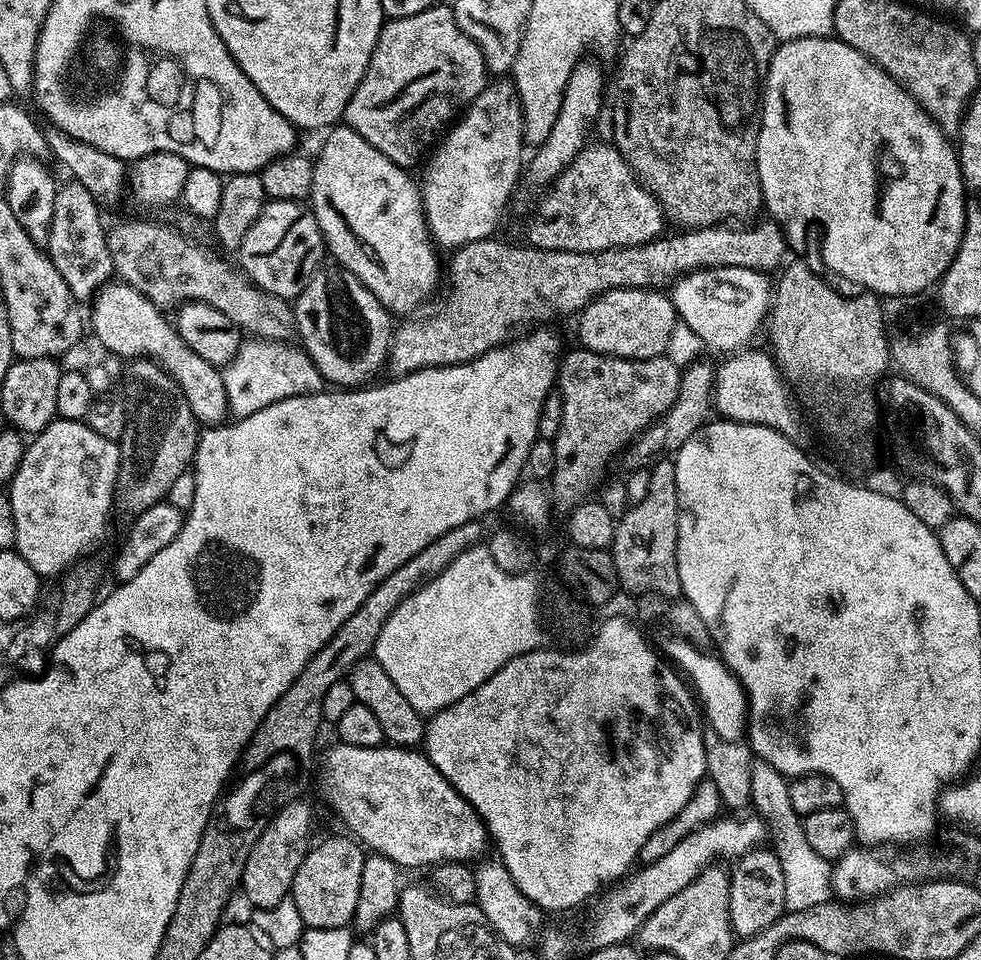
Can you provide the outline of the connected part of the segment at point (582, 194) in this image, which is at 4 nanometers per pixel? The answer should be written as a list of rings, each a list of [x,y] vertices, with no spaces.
[[[611,143],[583,147],[551,185],[552,193],[540,204],[528,228],[529,245],[550,251],[598,252],[607,248],[625,248],[657,239],[664,231],[665,209],[655,195],[638,179],[628,163]]]

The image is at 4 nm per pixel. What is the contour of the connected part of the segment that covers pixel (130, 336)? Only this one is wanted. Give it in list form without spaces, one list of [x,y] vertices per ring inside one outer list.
[[[117,282],[118,284],[105,283],[103,287],[96,292],[94,299],[91,301],[92,307],[92,324],[90,320],[90,328],[94,331],[95,339],[101,340],[104,343],[107,351],[113,356],[119,358],[126,358],[126,356],[149,356],[148,360],[156,364],[163,361],[164,364],[170,364],[169,368],[175,380],[175,383],[180,386],[184,392],[192,392],[197,388],[196,400],[200,404],[208,404],[215,396],[219,397],[223,391],[222,376],[213,365],[203,360],[198,356],[183,341],[177,332],[177,325],[167,320],[163,316],[161,305],[156,304],[149,296],[144,296],[143,293],[138,291],[134,286],[125,282]]]

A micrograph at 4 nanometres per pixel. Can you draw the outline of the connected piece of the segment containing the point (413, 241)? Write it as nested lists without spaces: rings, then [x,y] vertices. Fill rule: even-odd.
[[[336,126],[333,127],[327,135],[328,134],[329,136],[324,140],[324,145],[320,148],[320,157],[315,157],[312,166],[312,194],[310,197],[310,207],[313,214],[316,216],[320,232],[324,235],[324,243],[327,251],[330,253],[331,259],[339,264],[340,267],[350,270],[350,274],[354,274],[358,277],[358,279],[380,299],[381,304],[389,309],[395,304],[401,303],[405,298],[411,297],[417,288],[423,288],[424,283],[429,277],[429,273],[435,272],[438,268],[436,256],[432,253],[433,245],[430,243],[429,235],[426,233],[426,221],[420,203],[420,189],[417,181],[413,179],[413,177],[411,180],[411,178],[408,177],[409,173],[405,171],[405,169],[394,163],[390,158],[386,158],[386,154],[382,154],[374,146],[370,146],[370,142],[366,142],[366,138],[362,138],[358,135],[353,128]]]

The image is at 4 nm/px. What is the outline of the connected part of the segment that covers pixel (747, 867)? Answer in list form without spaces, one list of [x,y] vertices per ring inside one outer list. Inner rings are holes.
[[[756,846],[745,851],[739,857],[736,869],[730,872],[728,881],[728,917],[732,923],[733,933],[737,937],[747,938],[766,930],[786,911],[784,899],[786,886],[780,859],[771,847]]]

